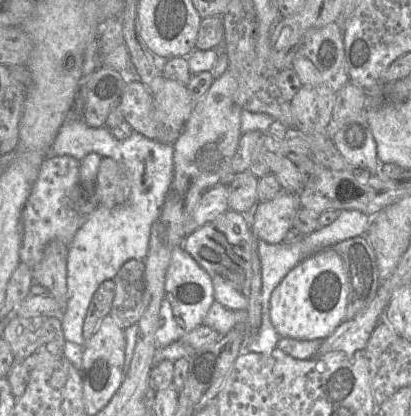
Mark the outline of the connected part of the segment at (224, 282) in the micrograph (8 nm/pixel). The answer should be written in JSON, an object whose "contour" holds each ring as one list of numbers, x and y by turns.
{"contour":[[228,210,185,238,183,248,209,274,215,301,232,310,246,310,249,303,252,231,246,215]]}

